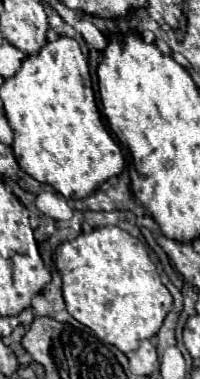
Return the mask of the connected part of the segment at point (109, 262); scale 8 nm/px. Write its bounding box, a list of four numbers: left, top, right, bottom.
[56,227,172,353]

